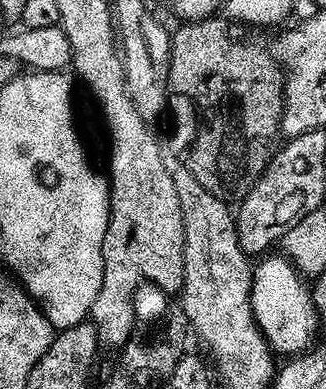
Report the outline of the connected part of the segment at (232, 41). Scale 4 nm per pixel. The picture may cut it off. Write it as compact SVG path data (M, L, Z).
M211 17L181 26L168 42L169 90L186 94L200 120L188 150L189 169L212 194L241 197L265 173L280 139L282 65L273 50L261 47L241 23Z

